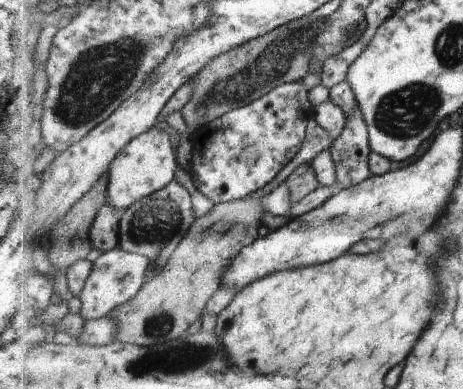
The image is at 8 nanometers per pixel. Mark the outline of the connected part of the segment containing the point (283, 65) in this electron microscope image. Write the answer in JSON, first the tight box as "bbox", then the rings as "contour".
{"bbox":[181,16,325,132],"contour":[[[305,16],[214,57],[191,78],[194,94],[181,111],[187,130],[195,132],[201,125],[215,121],[235,108],[245,107],[289,81],[301,82],[309,75],[317,35],[325,23],[325,18],[316,20]]]}

